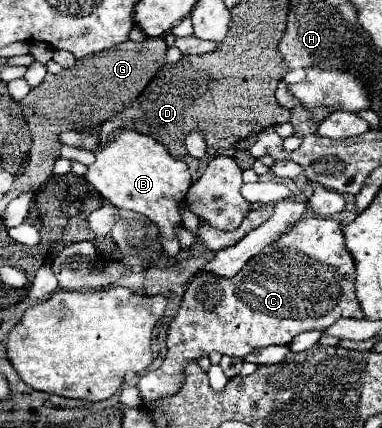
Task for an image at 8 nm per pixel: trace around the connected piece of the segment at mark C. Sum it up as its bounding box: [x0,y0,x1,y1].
[138,216,364,404]

